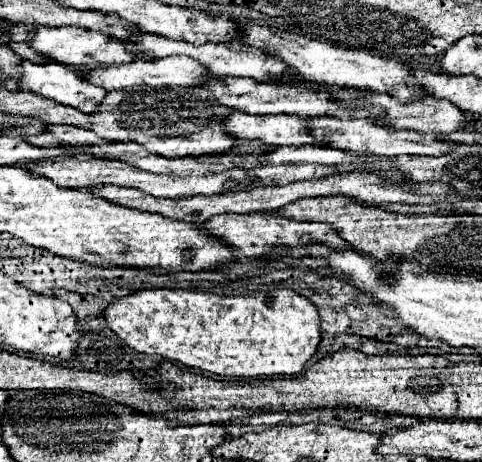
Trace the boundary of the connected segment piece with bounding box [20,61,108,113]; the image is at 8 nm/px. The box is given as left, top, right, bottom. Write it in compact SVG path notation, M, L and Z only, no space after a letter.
M24 61L24 79L20 89L48 97L60 105L76 107L82 113L96 113L98 105L106 97L106 89L88 83L66 65L48 63L34 65Z

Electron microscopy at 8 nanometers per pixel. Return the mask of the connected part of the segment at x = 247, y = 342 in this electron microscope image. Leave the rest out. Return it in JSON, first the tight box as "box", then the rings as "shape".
{"box":[104,289,320,377],"shape":[[[146,289],[114,299],[104,311],[108,327],[134,351],[202,369],[222,377],[300,375],[320,343],[320,317],[312,301],[292,289],[258,291],[246,297],[228,297],[184,289]]]}

